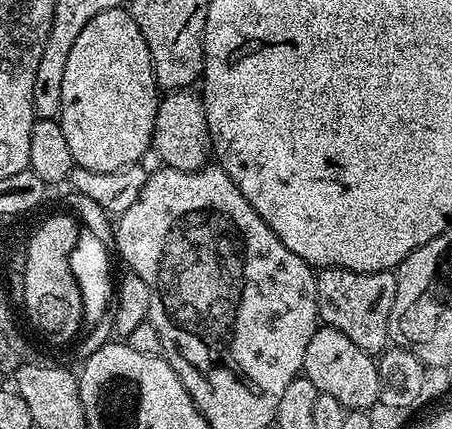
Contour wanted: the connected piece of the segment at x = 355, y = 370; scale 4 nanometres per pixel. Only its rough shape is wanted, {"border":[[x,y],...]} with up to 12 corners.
{"border":[[340,329],[312,333],[301,374],[349,410],[378,403],[375,356]]}

